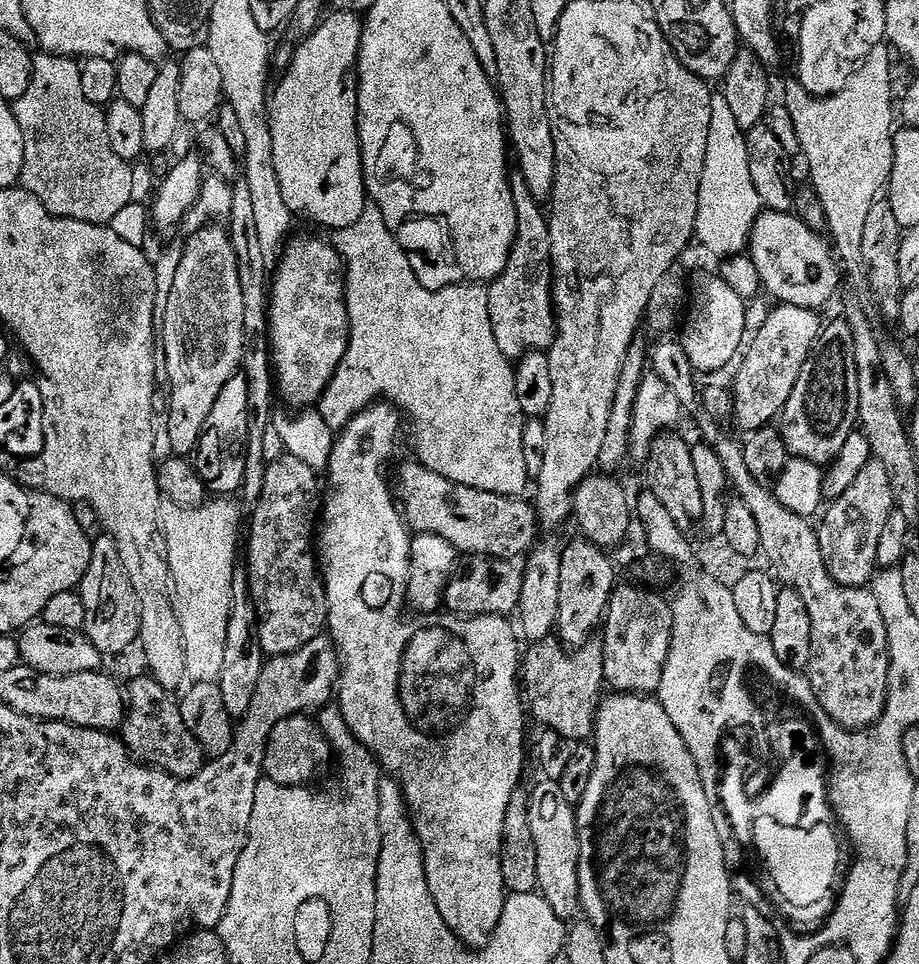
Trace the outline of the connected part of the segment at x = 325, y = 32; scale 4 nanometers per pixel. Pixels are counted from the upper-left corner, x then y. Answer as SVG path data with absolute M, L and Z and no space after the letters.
M333 11L325 15L316 27L315 32L307 37L308 40L299 50L288 74L283 78L280 85L275 85L270 96L270 123L272 126L272 141L274 142L274 154L272 164L276 167L276 177L282 186L282 196L286 198L286 204L297 217L305 216L308 220L313 220L316 224L321 224L324 228L339 230L354 226L358 218L362 218L365 208L370 203L368 188L364 184L364 162L360 153L360 111L358 110L358 65L360 63L360 44L364 40L364 24L361 17L354 12Z

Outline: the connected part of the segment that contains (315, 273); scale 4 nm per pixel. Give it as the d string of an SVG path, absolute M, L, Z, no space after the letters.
M289 239L280 258L280 270L277 274L275 271L270 288L271 367L279 395L281 392L296 410L308 410L319 405L340 363L346 358L352 334L352 322L348 317L346 269L335 243L328 241L327 244L324 240Z

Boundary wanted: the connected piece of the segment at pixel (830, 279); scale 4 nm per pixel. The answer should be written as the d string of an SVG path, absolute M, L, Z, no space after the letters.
M764 210L754 222L747 251L754 266L758 266L761 285L770 295L777 296L780 304L824 310L835 298L840 288L840 268L832 257L829 241L820 235L792 212Z

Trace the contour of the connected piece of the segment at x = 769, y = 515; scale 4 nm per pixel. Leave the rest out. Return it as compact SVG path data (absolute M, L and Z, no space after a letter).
M703 410L697 411L696 424L700 427L703 443L709 444L722 458L735 495L745 503L758 522L763 555L772 563L771 571L781 585L792 588L806 602L810 614L810 662L806 675L822 710L830 714L835 724L849 730L873 727L890 706L890 677L892 657L888 646L888 627L882 622L882 610L867 587L843 588L826 570L822 558L820 537L807 519L794 510L786 510L776 500L775 491L760 484L746 470L743 443L724 432L719 419Z

